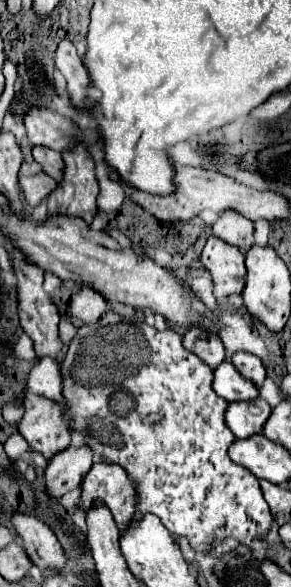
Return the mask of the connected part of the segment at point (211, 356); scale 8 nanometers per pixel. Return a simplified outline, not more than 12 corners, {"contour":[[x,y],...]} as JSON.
{"contour":[[186,331],[184,347],[210,369],[224,361],[224,345],[216,335],[198,339]]}

